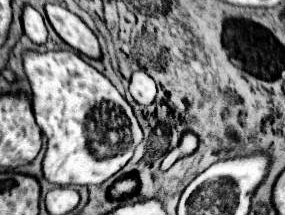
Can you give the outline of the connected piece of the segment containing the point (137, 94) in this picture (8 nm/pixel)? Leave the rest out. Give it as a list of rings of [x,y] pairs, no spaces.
[[[136,69],[130,77],[130,93],[140,105],[148,105],[156,97],[156,83],[144,69]]]

